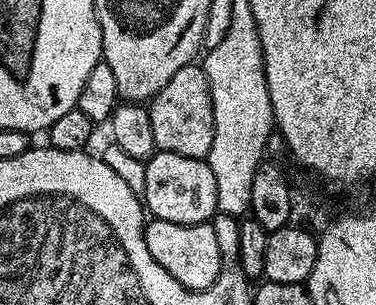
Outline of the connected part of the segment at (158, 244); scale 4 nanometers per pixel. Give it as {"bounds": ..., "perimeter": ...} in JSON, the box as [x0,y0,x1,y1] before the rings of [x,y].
{"bounds":[144,219,222,289],"perimeter":[[[155,219],[144,226],[146,247],[152,258],[182,287],[187,289],[208,289],[220,278],[222,262],[220,262],[220,241],[216,238],[215,224],[183,225],[182,223],[166,223]]]}

